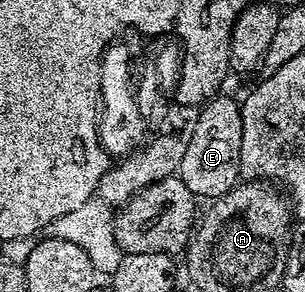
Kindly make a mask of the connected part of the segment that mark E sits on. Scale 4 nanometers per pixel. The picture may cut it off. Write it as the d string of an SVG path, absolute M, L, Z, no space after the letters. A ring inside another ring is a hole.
M217 94L199 109L192 133L187 133L186 154L182 154L179 177L197 198L215 198L236 187L241 179L240 155L242 154L241 105L228 94Z

